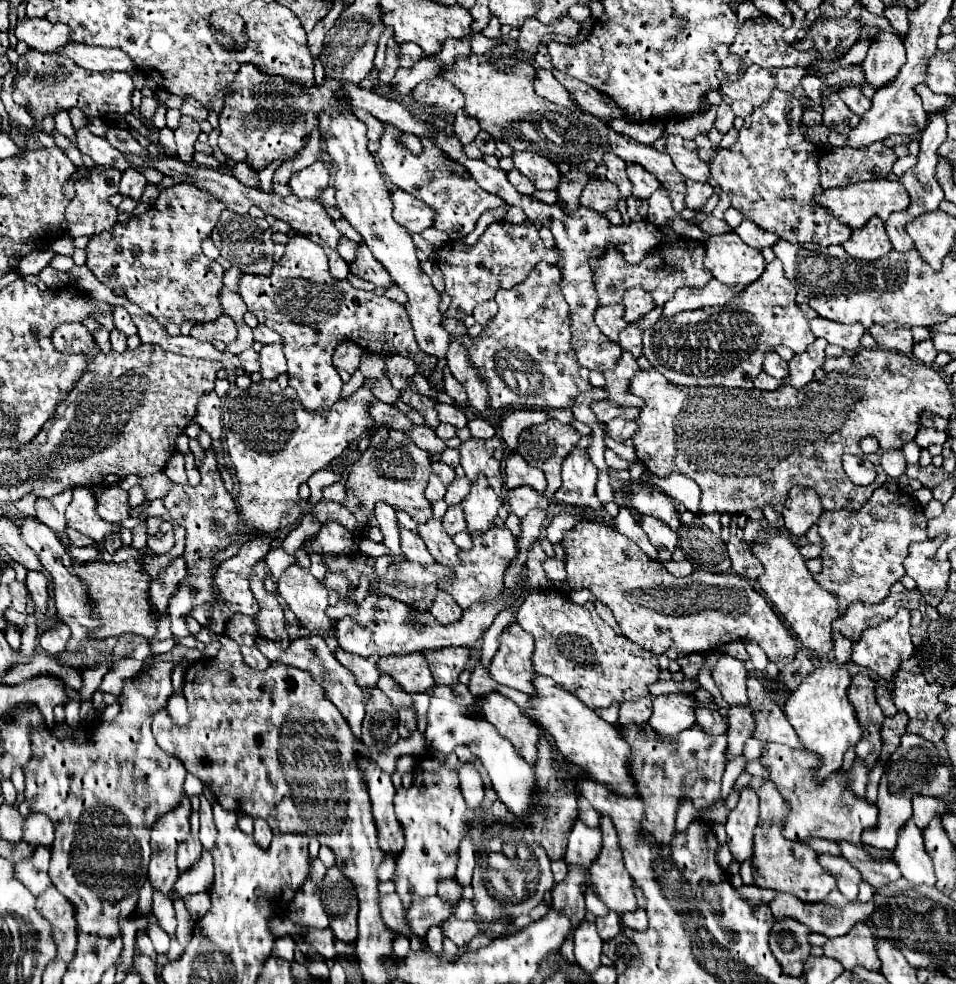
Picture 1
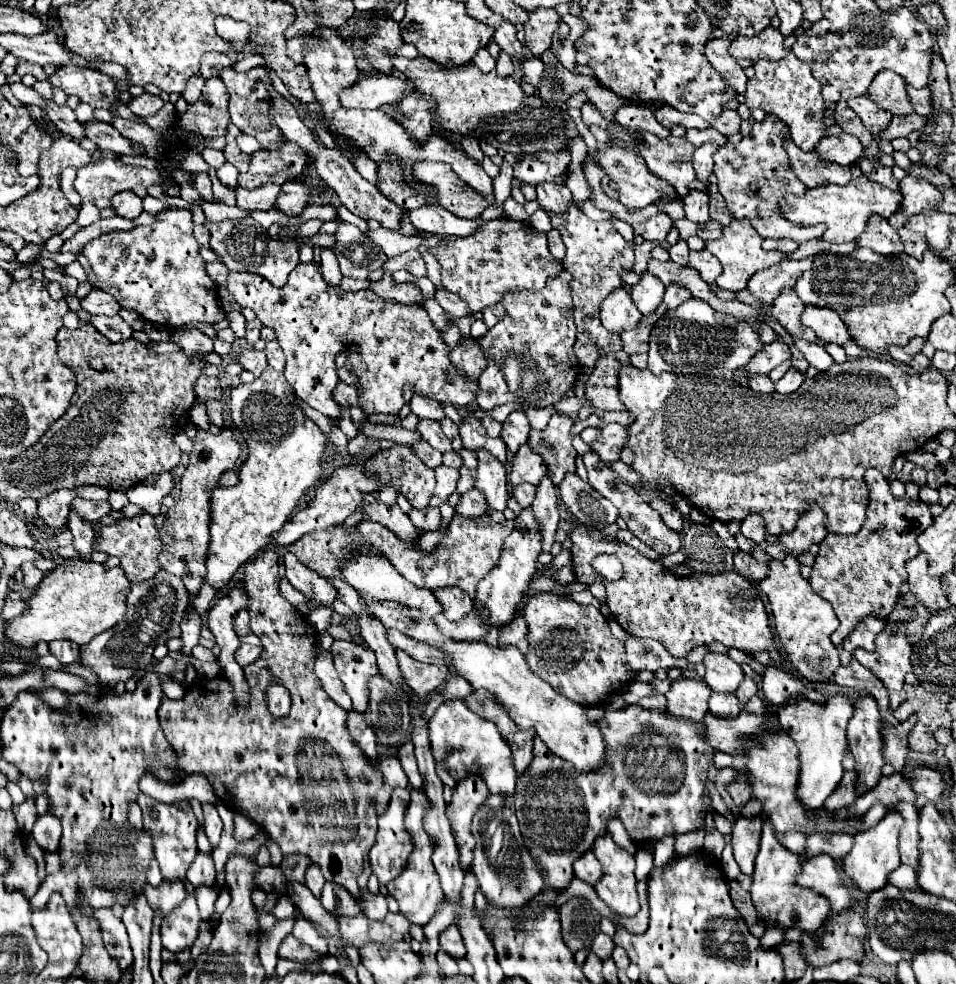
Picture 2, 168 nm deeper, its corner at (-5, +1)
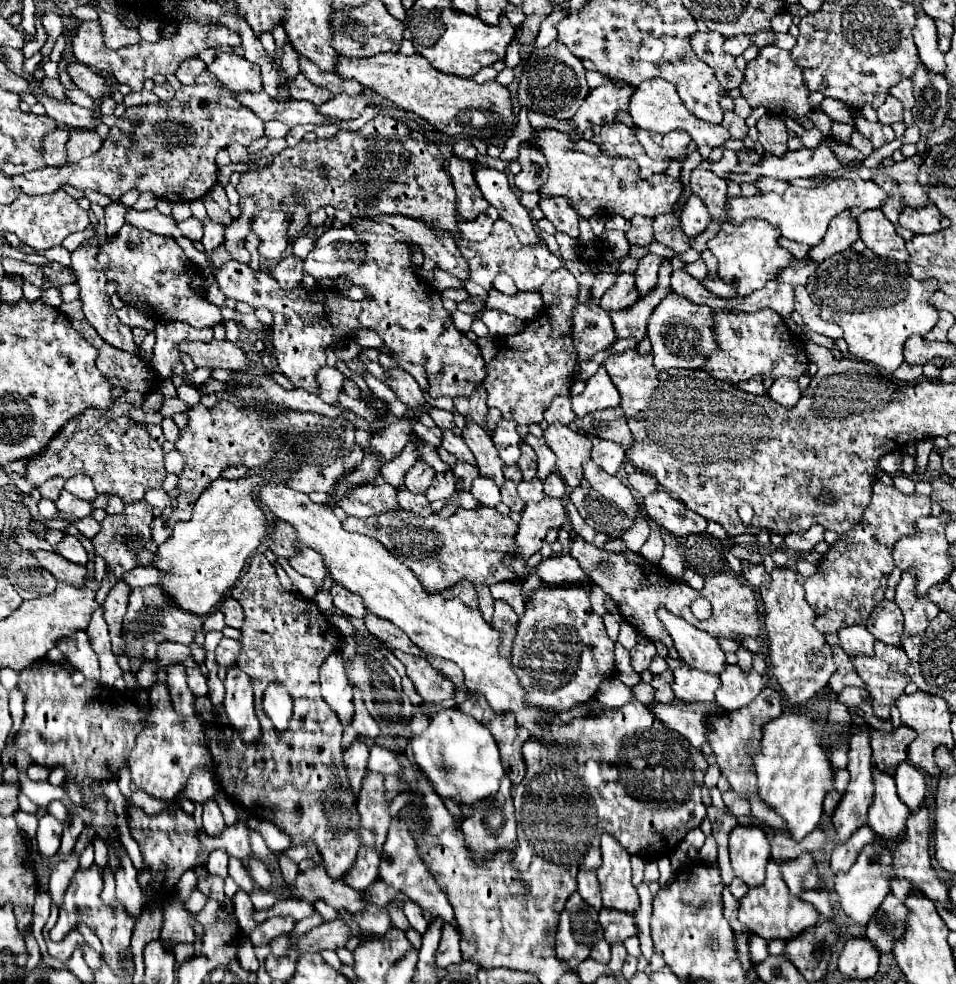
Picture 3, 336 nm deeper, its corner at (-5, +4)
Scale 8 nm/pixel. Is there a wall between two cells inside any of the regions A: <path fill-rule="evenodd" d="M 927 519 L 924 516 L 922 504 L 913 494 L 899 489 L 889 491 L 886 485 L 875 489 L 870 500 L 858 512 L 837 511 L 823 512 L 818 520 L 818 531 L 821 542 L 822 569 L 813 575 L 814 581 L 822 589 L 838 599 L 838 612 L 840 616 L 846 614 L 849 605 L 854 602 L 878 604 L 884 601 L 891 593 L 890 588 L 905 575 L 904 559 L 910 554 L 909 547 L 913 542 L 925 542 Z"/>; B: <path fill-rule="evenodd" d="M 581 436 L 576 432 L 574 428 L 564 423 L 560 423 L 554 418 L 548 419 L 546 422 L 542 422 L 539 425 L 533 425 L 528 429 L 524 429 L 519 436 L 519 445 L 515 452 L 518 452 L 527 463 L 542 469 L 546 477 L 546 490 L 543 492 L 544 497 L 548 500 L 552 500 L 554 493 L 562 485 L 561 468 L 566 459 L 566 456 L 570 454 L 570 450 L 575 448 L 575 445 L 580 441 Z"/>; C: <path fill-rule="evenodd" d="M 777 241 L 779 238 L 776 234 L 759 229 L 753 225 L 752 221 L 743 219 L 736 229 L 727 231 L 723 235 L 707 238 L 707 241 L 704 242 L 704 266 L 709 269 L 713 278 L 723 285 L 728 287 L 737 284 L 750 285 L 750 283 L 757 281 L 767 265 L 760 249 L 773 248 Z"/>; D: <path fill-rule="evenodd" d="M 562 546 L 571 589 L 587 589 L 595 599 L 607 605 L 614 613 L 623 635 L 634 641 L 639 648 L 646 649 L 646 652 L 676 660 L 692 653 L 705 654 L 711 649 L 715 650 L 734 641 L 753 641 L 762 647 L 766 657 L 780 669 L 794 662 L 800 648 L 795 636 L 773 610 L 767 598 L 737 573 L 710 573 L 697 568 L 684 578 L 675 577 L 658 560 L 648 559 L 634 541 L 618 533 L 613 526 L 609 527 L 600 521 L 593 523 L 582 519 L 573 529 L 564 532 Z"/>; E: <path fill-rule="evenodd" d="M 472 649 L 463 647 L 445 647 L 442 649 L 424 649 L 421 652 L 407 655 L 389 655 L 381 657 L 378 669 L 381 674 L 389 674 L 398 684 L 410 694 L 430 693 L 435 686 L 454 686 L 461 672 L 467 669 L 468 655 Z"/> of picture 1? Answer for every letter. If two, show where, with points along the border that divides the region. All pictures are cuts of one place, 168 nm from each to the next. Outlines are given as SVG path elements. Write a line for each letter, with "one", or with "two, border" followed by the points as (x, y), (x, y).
A: one
B: one
C: two, border (732, 230), (747, 244), (759, 250)
D: one
E: two, border (421, 652), (429, 669), (436, 685)

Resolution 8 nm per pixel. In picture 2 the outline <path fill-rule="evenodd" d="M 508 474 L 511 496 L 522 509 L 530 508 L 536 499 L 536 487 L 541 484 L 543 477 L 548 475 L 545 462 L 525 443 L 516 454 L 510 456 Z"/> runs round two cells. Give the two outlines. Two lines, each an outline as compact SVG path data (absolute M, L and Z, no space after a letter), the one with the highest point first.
M528 443L522 444L516 454L510 456L509 486L519 486L522 483L539 486L544 476L548 475L548 468L536 452L532 452Z
M522 483L519 486L511 487L511 496L520 504L522 509L531 507L531 503L536 499L536 486Z

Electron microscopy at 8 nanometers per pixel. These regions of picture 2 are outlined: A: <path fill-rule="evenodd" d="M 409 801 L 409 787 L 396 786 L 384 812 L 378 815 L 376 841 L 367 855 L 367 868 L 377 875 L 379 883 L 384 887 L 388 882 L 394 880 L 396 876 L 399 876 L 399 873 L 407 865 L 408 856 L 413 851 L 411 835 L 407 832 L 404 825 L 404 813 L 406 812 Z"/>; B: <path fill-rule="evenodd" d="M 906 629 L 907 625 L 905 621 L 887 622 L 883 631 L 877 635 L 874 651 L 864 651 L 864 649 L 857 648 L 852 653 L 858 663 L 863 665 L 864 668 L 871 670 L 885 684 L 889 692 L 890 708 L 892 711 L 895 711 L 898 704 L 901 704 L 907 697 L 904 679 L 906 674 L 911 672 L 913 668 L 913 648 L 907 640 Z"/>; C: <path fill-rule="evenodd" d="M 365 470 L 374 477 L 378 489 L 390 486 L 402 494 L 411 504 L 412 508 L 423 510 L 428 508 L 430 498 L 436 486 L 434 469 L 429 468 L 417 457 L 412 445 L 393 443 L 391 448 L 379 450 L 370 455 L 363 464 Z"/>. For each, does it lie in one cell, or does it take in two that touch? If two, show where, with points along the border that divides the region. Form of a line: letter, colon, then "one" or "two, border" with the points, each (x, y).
A: one
B: one
C: one

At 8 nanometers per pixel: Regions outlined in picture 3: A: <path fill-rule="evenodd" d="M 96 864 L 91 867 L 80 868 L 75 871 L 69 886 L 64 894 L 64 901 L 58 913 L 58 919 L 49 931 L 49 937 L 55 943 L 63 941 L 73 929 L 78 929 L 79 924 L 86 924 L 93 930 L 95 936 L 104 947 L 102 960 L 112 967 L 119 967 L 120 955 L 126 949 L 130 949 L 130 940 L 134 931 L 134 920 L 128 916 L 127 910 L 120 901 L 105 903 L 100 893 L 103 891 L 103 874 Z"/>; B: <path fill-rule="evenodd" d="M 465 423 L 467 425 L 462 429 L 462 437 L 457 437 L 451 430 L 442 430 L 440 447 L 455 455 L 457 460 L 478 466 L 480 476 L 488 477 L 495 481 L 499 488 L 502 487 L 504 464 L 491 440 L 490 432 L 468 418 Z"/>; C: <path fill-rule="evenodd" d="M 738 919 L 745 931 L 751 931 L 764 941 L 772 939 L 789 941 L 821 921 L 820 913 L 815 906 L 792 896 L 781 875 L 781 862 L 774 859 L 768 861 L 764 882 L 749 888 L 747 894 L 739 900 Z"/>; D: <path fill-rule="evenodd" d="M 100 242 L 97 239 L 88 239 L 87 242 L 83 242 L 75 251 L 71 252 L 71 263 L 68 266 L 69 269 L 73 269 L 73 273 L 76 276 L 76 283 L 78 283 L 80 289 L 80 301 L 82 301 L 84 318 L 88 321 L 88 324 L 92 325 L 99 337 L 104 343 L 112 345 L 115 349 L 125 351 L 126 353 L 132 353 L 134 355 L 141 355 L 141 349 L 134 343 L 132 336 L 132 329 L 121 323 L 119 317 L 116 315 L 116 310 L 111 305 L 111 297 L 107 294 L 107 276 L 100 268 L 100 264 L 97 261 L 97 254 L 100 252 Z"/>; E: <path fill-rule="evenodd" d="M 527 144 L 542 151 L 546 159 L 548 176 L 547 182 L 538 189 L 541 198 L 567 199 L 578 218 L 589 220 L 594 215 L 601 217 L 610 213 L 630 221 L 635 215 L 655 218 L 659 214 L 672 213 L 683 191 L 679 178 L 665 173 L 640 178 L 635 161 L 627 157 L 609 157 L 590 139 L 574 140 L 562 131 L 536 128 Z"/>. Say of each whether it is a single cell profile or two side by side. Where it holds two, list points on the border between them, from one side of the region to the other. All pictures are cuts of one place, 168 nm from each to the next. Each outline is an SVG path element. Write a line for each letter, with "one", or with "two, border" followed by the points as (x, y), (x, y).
A: one
B: two, border (462, 437), (462, 440), (474, 456), (477, 465)
C: one
D: one
E: one

